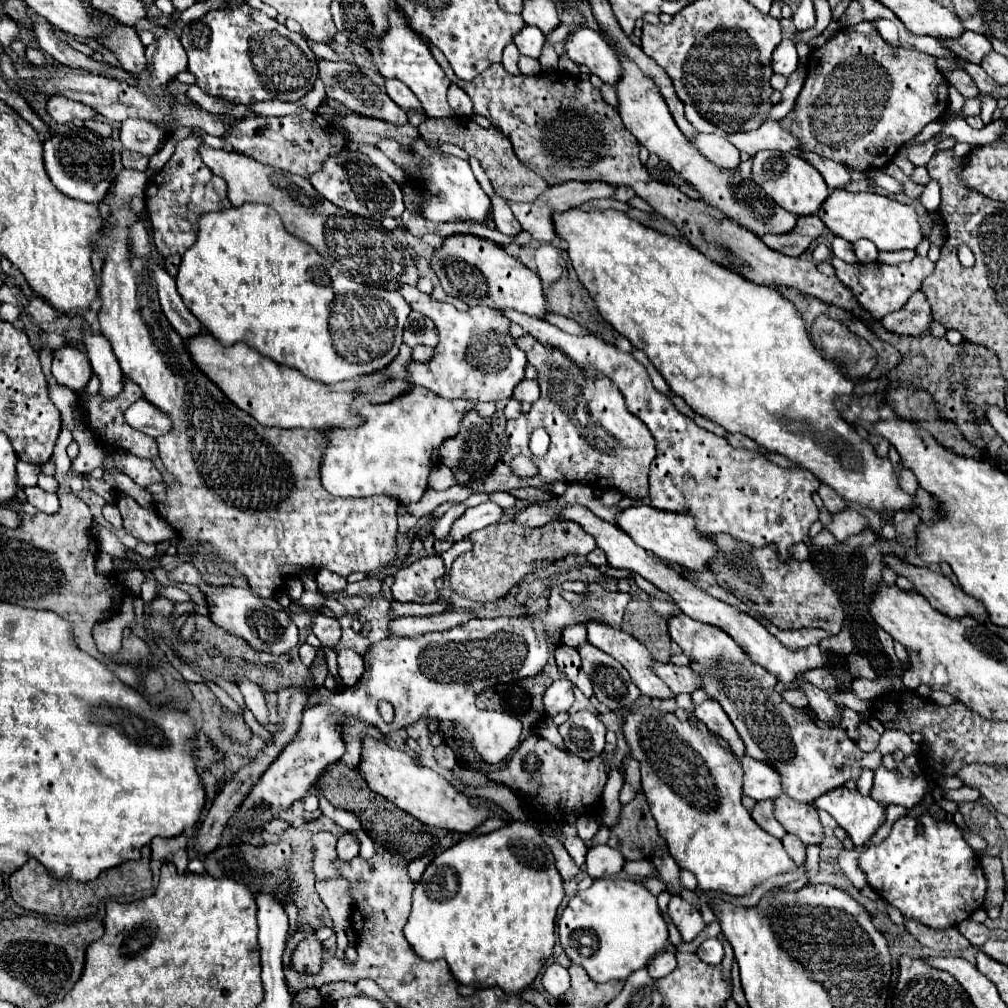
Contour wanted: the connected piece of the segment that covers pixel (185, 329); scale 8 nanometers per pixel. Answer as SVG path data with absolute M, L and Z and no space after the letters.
M153 263L153 275L157 279L157 287L159 287L159 301L161 301L161 307L163 307L163 313L165 317L169 319L171 327L183 337L193 337L193 335L199 335L203 329L201 329L201 323L197 323L197 317L191 315L191 311L185 307L181 295L177 293L177 285L175 285L175 279L165 271L161 269L157 263Z

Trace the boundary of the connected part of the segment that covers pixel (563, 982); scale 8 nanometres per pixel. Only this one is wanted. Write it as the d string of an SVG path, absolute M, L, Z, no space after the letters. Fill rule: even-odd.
M551 963L551 965L545 969L545 973L543 973L543 987L545 987L545 991L547 991L549 995L553 995L553 997L563 995L563 993L571 987L567 969L561 967L559 963Z

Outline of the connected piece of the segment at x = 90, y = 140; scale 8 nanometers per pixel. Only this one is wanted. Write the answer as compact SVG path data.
M85 127L73 129L69 133L51 135L45 141L43 163L53 185L71 199L79 199L85 203L101 203L109 191L113 175L113 155L103 145L103 139L91 133Z

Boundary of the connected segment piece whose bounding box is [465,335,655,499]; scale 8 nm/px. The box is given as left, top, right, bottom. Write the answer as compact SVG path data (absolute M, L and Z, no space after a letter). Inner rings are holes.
M533 335L515 339L515 345L525 351L527 361L537 369L541 397L531 405L529 413L507 421L507 453L499 457L493 471L465 483L465 487L473 493L509 491L519 487L551 491L557 481L581 481L597 489L617 489L629 497L643 499L649 489L649 465L655 459L655 443L647 427L627 411L615 383L609 377L587 377L579 365L561 353L561 349L541 345ZM537 427L543 427L551 437L549 451L543 457L535 457L529 451L529 437ZM517 453L527 455L537 465L537 477L519 479L511 475L509 463Z

